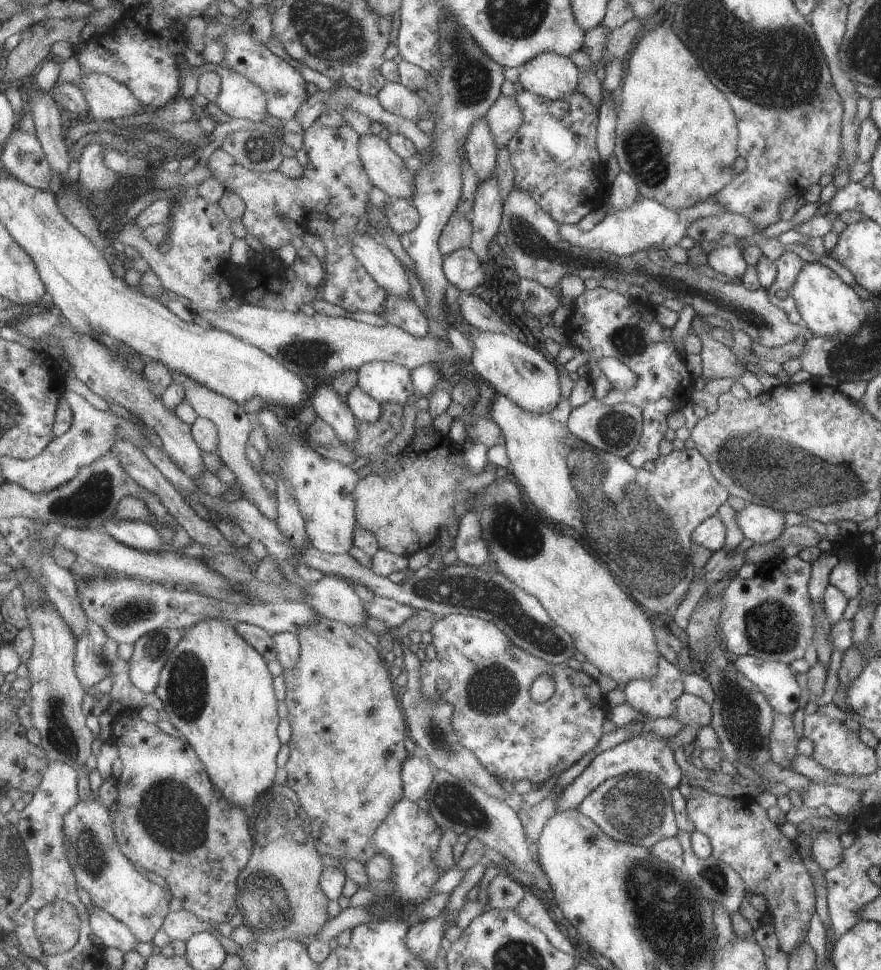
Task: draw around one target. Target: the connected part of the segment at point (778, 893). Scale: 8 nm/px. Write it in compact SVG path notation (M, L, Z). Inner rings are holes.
M693 788L692 798L686 803L686 811L696 830L709 839L712 857L731 866L751 895L761 894L766 899L766 914L772 918L779 948L789 954L799 941L806 938L811 914L815 912L813 883L799 857L797 844L785 838L777 829L778 826L767 819L762 802L754 801L748 795L726 798Z

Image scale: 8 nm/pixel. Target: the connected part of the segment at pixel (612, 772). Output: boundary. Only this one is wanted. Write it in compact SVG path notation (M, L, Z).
M634 737L616 744L612 748L600 752L597 756L592 758L591 762L583 769L580 775L562 791L561 796L557 800L558 810L579 809L581 801L583 801L588 794L591 794L592 790L596 789L601 782L608 778L622 775L623 773L651 773L669 790L676 788L679 780L681 780L681 772L672 754L667 742L663 743L658 739L647 741L640 737Z

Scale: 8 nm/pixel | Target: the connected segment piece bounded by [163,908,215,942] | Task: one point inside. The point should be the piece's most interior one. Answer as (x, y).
(181, 925)

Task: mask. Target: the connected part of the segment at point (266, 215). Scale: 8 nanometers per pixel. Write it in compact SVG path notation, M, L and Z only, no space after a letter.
M319 122L313 123L304 131L304 149L310 154L311 162L306 166L303 178L291 178L280 172L255 172L245 168L237 162L225 149L219 147L208 158L207 168L216 179L219 179L227 191L238 194L246 202L246 211L241 222L246 232L255 237L262 244L266 244L277 250L287 244L291 244L291 230L283 220L289 218L295 223L303 224L305 231L319 236L325 244L325 265L327 276L324 286L321 288L321 298L325 301L344 308L350 313L363 311L365 313L377 313L386 315L386 302L388 292L383 288L372 274L363 266L363 263L354 253L354 239L357 235L364 235L371 230L369 228L369 203L371 202L371 190L374 182L368 175L360 153L360 138L362 136L351 125L342 127L327 127Z

